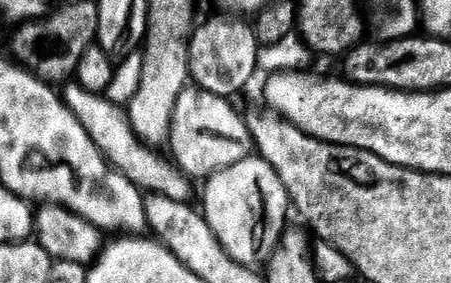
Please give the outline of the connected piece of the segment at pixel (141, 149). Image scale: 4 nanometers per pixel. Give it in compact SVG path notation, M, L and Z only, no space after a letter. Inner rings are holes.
M77 83L67 84L65 89L64 100L72 115L80 119L80 127L88 131L88 139L96 143L98 150L119 173L123 173L132 184L146 193L168 195L168 199L176 199L176 203L187 203L191 200L195 182L187 177L169 156L161 157L157 148L148 146L139 139L134 133L129 112L123 106L112 103L101 93L84 91L84 87Z

